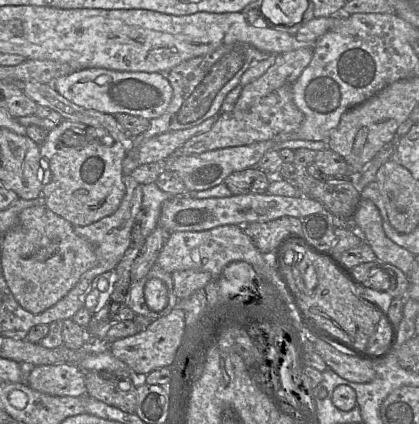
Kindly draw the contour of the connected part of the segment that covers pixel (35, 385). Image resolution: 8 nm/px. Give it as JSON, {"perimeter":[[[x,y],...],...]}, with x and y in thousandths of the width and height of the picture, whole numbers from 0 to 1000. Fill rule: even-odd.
{"perimeter":[[[124,858],[74,866],[62,896],[72,915],[122,934],[203,934],[198,875],[181,861]]]}

